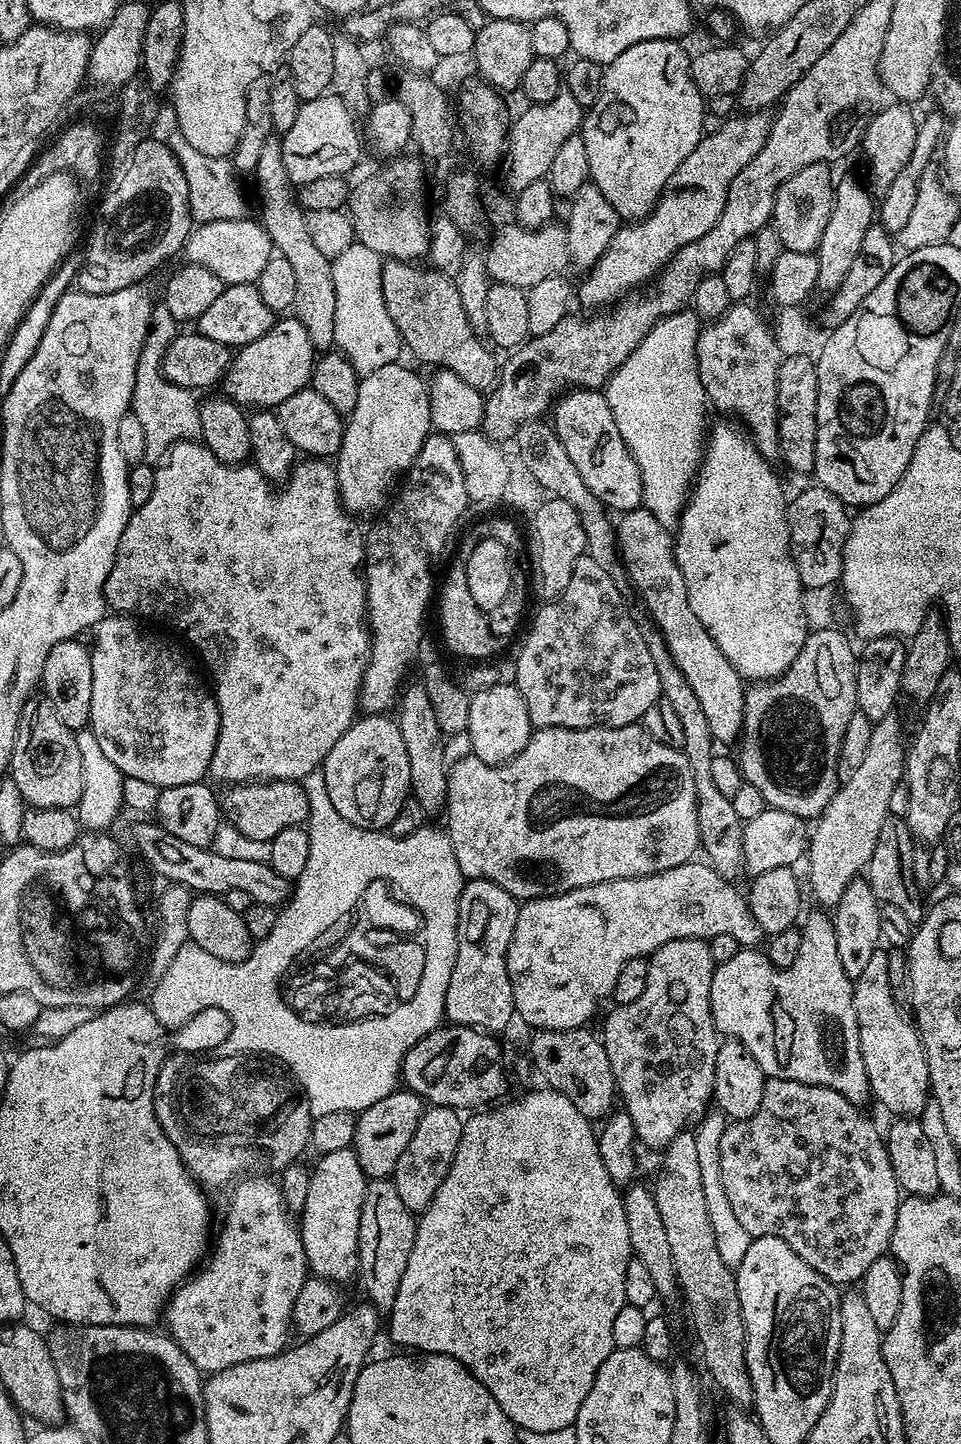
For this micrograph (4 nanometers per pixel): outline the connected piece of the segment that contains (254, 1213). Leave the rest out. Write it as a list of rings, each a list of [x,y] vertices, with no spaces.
[[[165,1060],[156,1079],[154,1110],[158,1122],[176,1145],[182,1162],[201,1188],[213,1190],[212,1188],[224,1188],[233,1183],[228,1188],[224,1221],[220,1224],[220,1233],[217,1236],[215,1233],[210,1255],[203,1261],[202,1267],[193,1271],[173,1292],[162,1313],[163,1319],[168,1319],[167,1335],[175,1340],[176,1345],[192,1359],[201,1373],[211,1374],[230,1366],[238,1366],[242,1362],[270,1358],[289,1347],[288,1331],[291,1333],[294,1328],[292,1311],[298,1302],[298,1294],[310,1275],[310,1269],[300,1237],[300,1225],[284,1204],[279,1183],[268,1176],[252,1172],[256,1168],[256,1156],[250,1149],[236,1146],[228,1152],[228,1148],[200,1148],[200,1144],[184,1144],[184,1140],[180,1140],[180,1132],[176,1132],[176,1124],[172,1124],[172,1108],[168,1108],[168,1092],[172,1092],[172,1068],[176,1068],[176,1064],[169,1064]]]

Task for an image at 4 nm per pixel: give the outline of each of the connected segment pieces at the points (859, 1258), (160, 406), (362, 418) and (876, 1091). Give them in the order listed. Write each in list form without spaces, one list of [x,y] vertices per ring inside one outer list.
[[[765,1079],[762,1090],[762,1106],[754,1110],[754,1114],[745,1120],[734,1120],[728,1123],[726,1130],[720,1139],[718,1154],[720,1155],[720,1173],[722,1174],[722,1190],[726,1190],[726,1198],[730,1202],[730,1207],[738,1218],[739,1224],[746,1229],[746,1234],[751,1236],[773,1236],[782,1238],[806,1266],[814,1266],[822,1278],[826,1278],[831,1284],[837,1286],[855,1285],[870,1270],[878,1258],[882,1258],[892,1247],[892,1235],[896,1225],[896,1215],[898,1206],[902,1199],[902,1193],[898,1182],[894,1178],[894,1166],[890,1166],[890,1154],[885,1137],[876,1129],[876,1124],[864,1113],[865,1109],[859,1104],[850,1102],[838,1090],[830,1090],[826,1086],[817,1084],[803,1084],[793,1080],[773,1080]]]
[[[163,306],[153,307],[150,326],[146,334],[146,342],[142,346],[142,354],[138,358],[138,370],[134,378],[134,394],[132,395],[132,406],[130,412],[137,416],[138,421],[142,422],[143,437],[146,438],[144,460],[156,462],[167,453],[172,445],[177,444],[179,440],[200,440],[200,431],[202,422],[200,421],[200,410],[198,400],[195,400],[193,389],[174,386],[164,377],[162,370],[162,358],[164,351],[168,349],[168,343],[178,334],[178,321]]]
[[[397,362],[359,379],[354,410],[345,421],[342,446],[334,460],[341,504],[353,515],[379,513],[388,503],[394,486],[405,477],[432,430],[427,381]]]
[[[878,950],[870,958],[870,963],[862,969],[862,974],[852,986],[854,994],[854,1014],[858,1018],[858,1042],[862,1050],[862,1062],[866,1062],[866,1074],[868,1075],[868,1087],[871,1095],[876,1096],[889,1108],[896,1118],[916,1118],[930,1102],[930,1070],[924,1043],[920,1037],[915,1023],[906,1015],[902,1009],[901,1001],[894,998],[890,990],[890,970],[888,969],[888,952]]]

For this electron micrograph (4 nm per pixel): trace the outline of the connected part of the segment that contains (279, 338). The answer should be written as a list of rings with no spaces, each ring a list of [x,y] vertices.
[[[288,318],[277,319],[262,338],[239,345],[222,381],[227,399],[248,410],[272,410],[286,402],[290,394],[309,387],[312,366],[318,359],[317,349],[312,347],[310,334],[306,334],[306,326],[300,320],[284,319]]]

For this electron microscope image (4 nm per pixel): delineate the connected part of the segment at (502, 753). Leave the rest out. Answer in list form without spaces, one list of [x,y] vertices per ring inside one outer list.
[[[515,684],[490,686],[470,696],[470,722],[468,733],[472,743],[472,755],[487,764],[504,764],[512,760],[532,737],[530,714],[526,714],[526,702]]]

